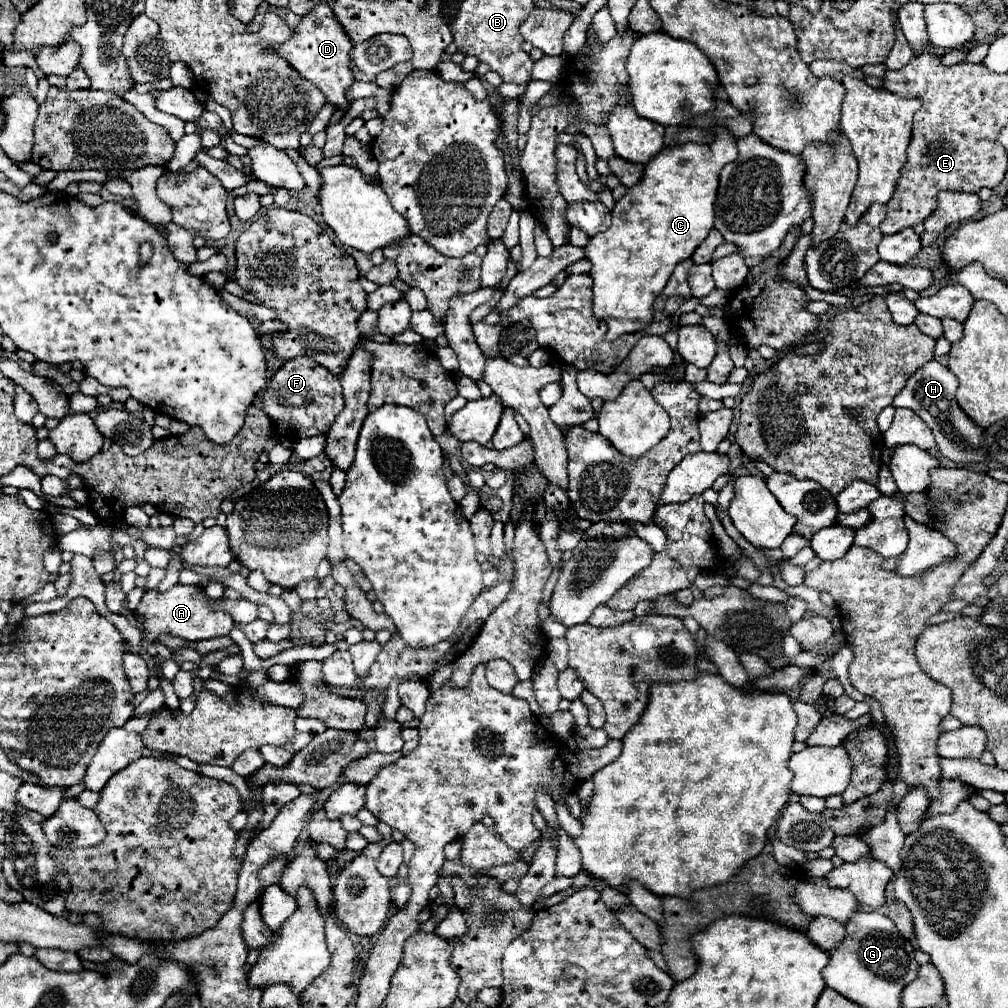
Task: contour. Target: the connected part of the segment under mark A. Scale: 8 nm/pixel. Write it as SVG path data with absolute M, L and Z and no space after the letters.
M176 584L166 592L158 590L148 590L138 604L136 610L144 618L144 632L142 632L142 644L148 646L156 642L158 634L174 634L184 640L208 640L208 638L218 638L218 636L228 636L232 630L232 616L226 610L214 610L212 600L206 596L202 586L184 586Z

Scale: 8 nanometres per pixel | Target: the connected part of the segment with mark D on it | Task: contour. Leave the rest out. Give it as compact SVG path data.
M318 4L308 16L304 16L302 18L302 22L300 22L300 26L298 26L298 30L292 34L292 38L288 40L288 42L284 42L280 48L278 48L278 52L284 56L284 58L288 58L290 60L290 64L306 78L306 80L310 80L312 84L316 84L324 94L326 94L326 98L328 98L328 102L332 102L332 104L336 104L338 108L342 108L342 110L346 110L348 106L350 106L350 102L346 100L346 90L354 84L354 72L348 68L348 64L350 64L350 56L348 56L348 52L352 50L352 42L348 40L348 34L340 28L340 24L334 20L334 16L332 16L332 10L326 6L326 4Z

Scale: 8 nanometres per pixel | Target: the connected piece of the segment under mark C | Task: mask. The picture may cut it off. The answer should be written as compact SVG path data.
M724 128L718 130L712 144L686 142L664 148L646 164L642 180L616 202L612 226L606 232L592 236L584 248L586 260L592 262L592 312L608 326L604 340L642 332L652 324L652 304L664 290L676 264L688 260L714 228L718 176L720 170L736 158L736 142Z

